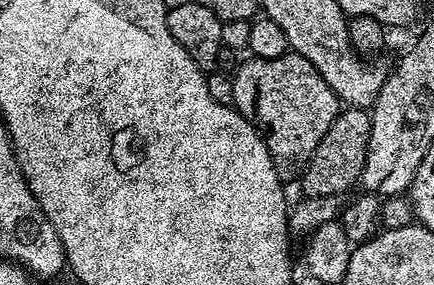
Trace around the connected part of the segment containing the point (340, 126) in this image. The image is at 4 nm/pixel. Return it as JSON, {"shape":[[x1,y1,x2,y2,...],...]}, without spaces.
{"shape":[[347,107,340,111,329,123,329,131,325,131,325,139,317,143,317,151,309,159,306,169,301,174,303,181,303,197,339,197,346,189,360,184,363,169,367,165,369,151,369,131,371,115,363,107]]}

